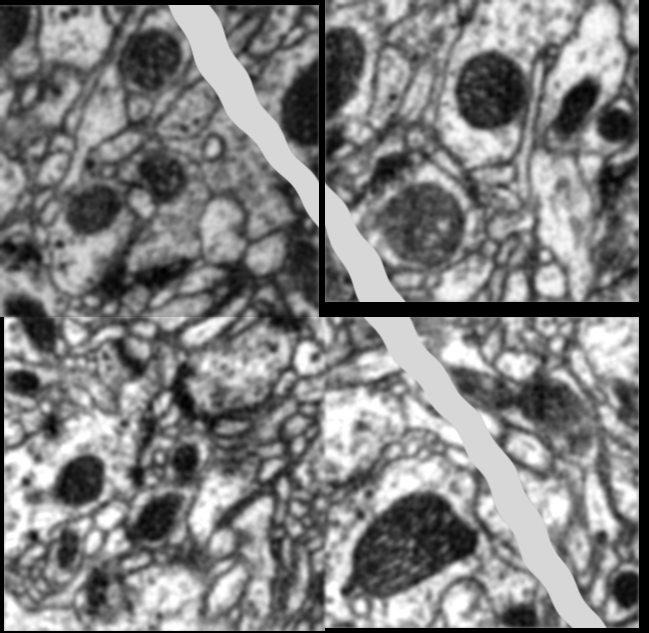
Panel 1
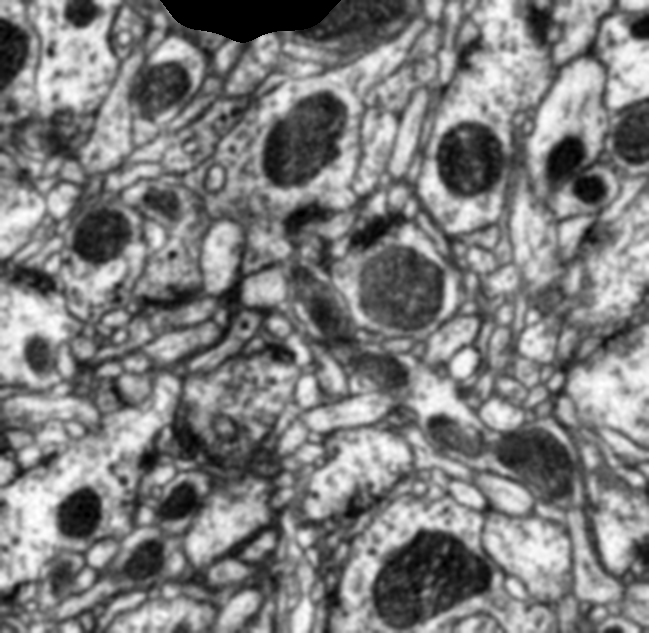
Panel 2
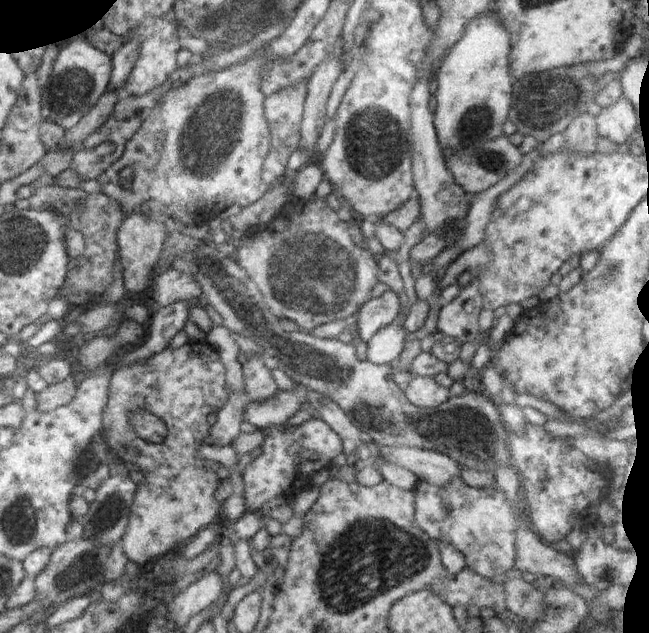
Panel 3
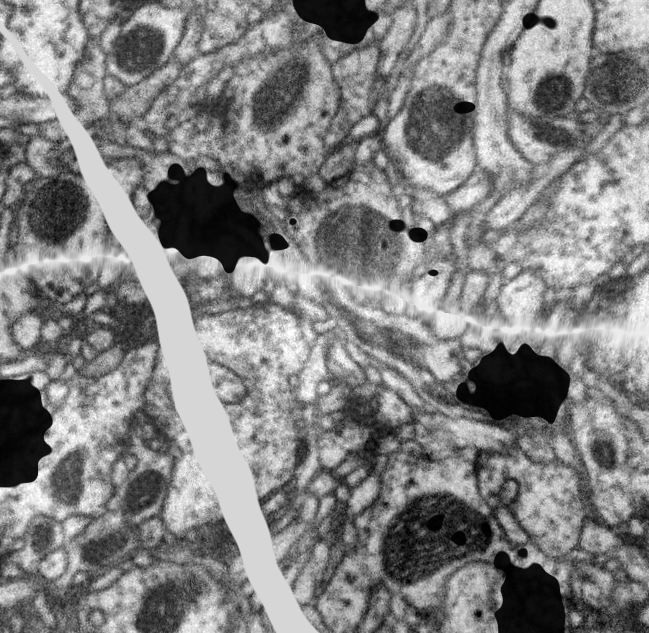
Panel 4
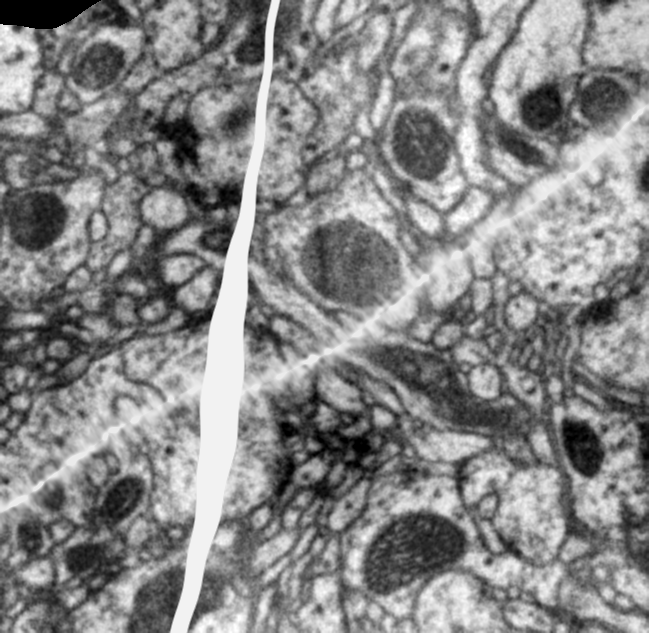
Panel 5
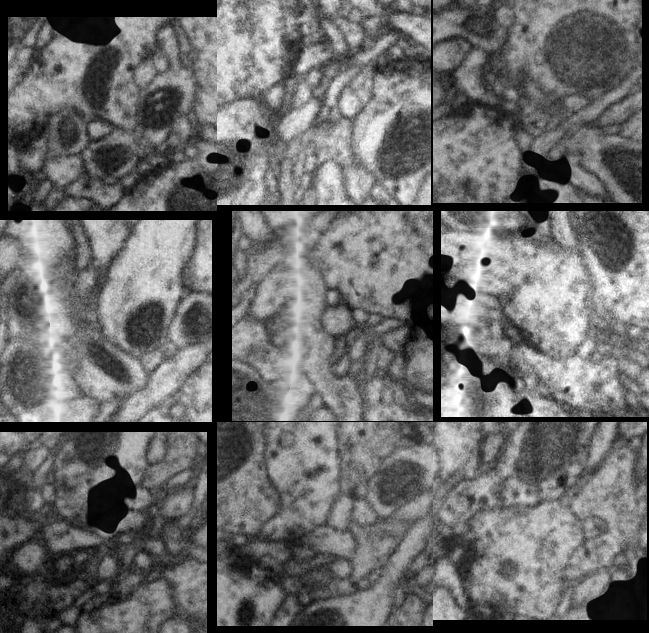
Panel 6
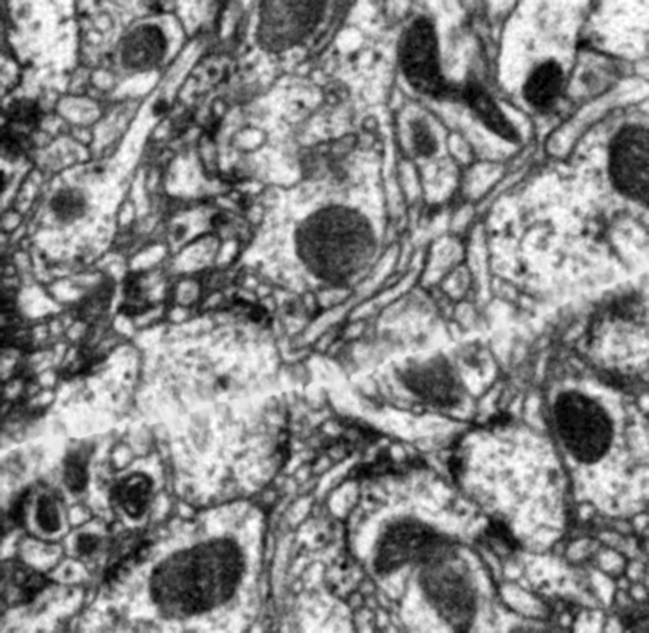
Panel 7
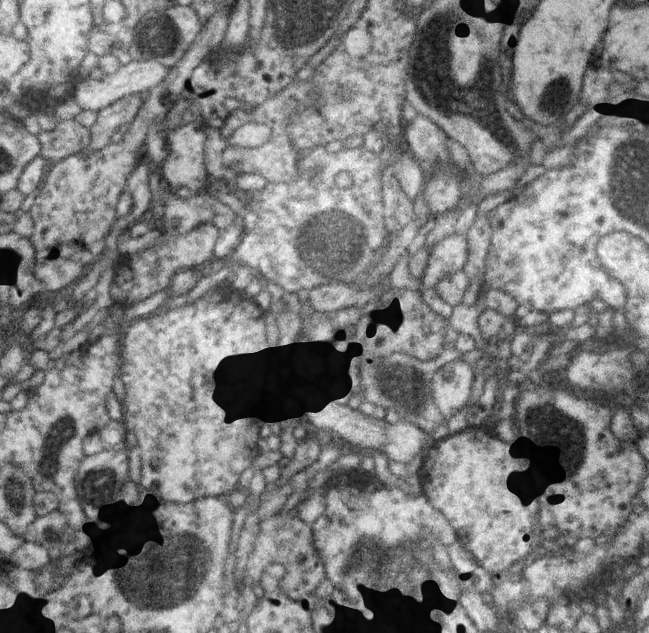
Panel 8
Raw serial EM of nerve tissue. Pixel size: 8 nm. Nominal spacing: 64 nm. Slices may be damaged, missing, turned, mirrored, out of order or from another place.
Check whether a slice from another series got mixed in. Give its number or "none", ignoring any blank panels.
none

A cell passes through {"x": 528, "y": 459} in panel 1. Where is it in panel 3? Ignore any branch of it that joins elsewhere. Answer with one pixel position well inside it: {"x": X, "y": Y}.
{"x": 430, "y": 466}

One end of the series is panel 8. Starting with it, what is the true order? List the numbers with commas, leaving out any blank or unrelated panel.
8, 7, 6, 5, 4, 3, 2, 1

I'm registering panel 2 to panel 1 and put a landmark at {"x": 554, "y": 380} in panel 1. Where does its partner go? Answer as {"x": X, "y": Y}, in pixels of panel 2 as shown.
{"x": 543, "y": 432}

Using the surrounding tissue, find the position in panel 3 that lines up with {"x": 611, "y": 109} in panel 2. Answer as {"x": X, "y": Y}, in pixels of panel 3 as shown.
{"x": 514, "y": 80}

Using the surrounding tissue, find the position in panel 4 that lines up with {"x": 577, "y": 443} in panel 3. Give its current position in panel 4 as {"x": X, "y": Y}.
{"x": 643, "y": 431}

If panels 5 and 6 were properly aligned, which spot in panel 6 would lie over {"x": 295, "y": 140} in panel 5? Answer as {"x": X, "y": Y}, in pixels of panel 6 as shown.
{"x": 562, "y": 559}

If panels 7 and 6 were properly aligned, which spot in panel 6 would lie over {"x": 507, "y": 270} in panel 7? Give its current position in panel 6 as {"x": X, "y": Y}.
{"x": 341, "y": 283}

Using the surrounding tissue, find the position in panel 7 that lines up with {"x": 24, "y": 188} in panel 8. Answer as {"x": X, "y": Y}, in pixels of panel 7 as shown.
{"x": 21, "y": 205}

